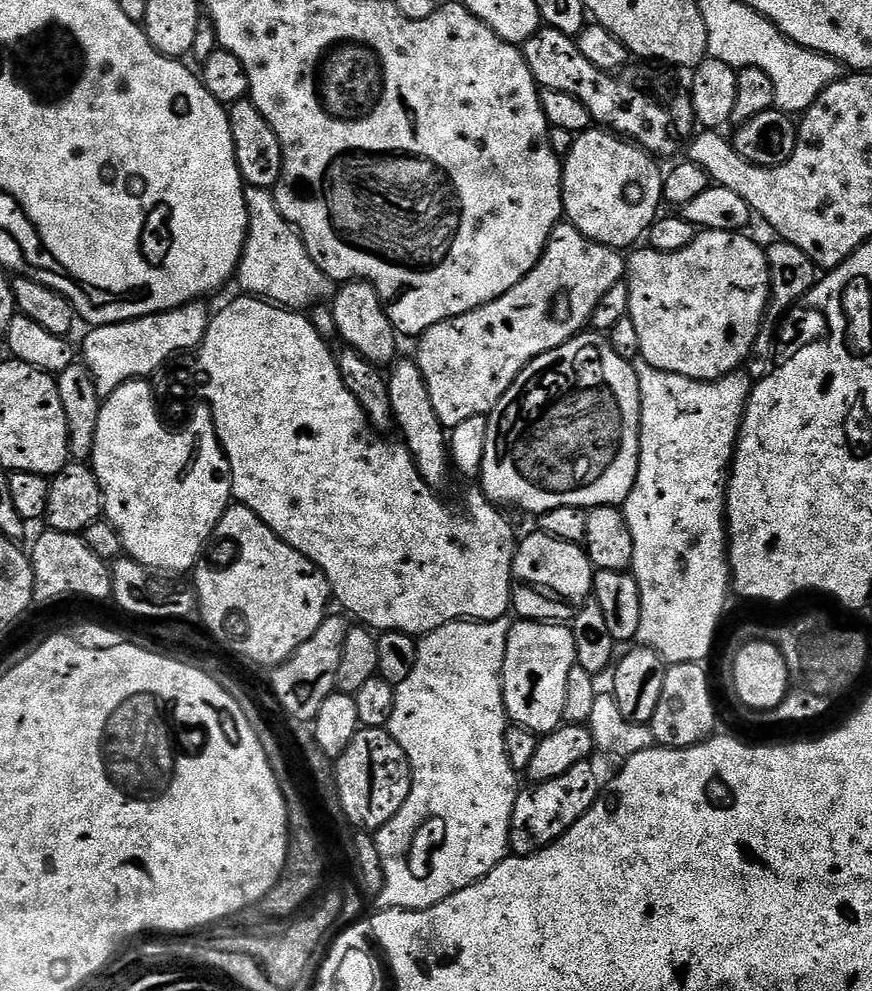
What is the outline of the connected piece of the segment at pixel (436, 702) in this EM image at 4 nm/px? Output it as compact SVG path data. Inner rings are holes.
M508 616L497 620L451 620L449 624L438 626L432 632L427 633L417 643L416 661L414 670L410 670L410 678L406 682L395 685L396 697L394 698L394 714L390 714L388 732L396 741L398 746L404 748L408 755L408 761L412 767L412 789L398 814L390 818L375 833L375 842L378 853L381 855L382 870L384 871L384 891L378 896L381 905L389 908L407 908L415 910L418 908L432 908L438 902L450 898L458 890L478 882L490 870L494 870L509 855L510 845L508 842L508 831L512 821L512 807L516 801L518 791L518 773L510 766L506 758L506 742L504 735L510 723L508 712L504 709L504 655L506 654L506 642L512 629L513 621Z

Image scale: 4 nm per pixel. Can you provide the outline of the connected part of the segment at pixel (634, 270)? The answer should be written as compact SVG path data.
M722 230L697 231L696 236L688 245L677 252L659 252L651 246L641 247L641 252L633 251L626 260L626 283L628 286L628 316L634 322L638 330L638 346L640 347L639 359L650 362L658 370L666 370L670 374L682 374L686 378L695 380L717 380L726 374L737 371L747 361L752 352L754 342L762 330L760 319L765 319L768 311L768 301L772 287L770 286L770 274L768 273L768 253L763 247L759 248L750 237L744 236L743 231L723 232Z

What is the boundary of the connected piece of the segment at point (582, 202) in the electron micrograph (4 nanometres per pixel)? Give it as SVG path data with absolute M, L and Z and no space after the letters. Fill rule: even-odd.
M593 126L579 133L573 139L570 154L562 160L564 216L567 223L582 230L582 234L591 240L617 250L628 250L639 245L662 212L660 204L664 200L664 172L655 163L659 164L639 144L621 138L603 126Z

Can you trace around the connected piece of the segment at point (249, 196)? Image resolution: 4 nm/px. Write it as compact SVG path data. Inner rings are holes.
M245 187L244 197L248 211L248 233L234 277L235 283L240 283L239 291L293 310L308 310L327 301L333 295L334 282L316 265L314 258L310 258L296 225L285 218L282 210L278 210L275 191Z

